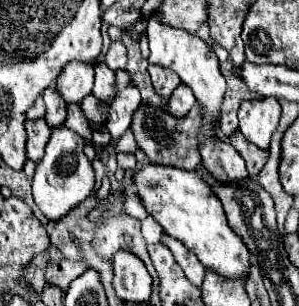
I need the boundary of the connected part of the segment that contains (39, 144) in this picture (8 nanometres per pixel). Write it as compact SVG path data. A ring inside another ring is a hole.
M45 119L27 121L25 129L27 129L27 157L33 159L33 161L39 161L43 157L51 129L47 127Z

